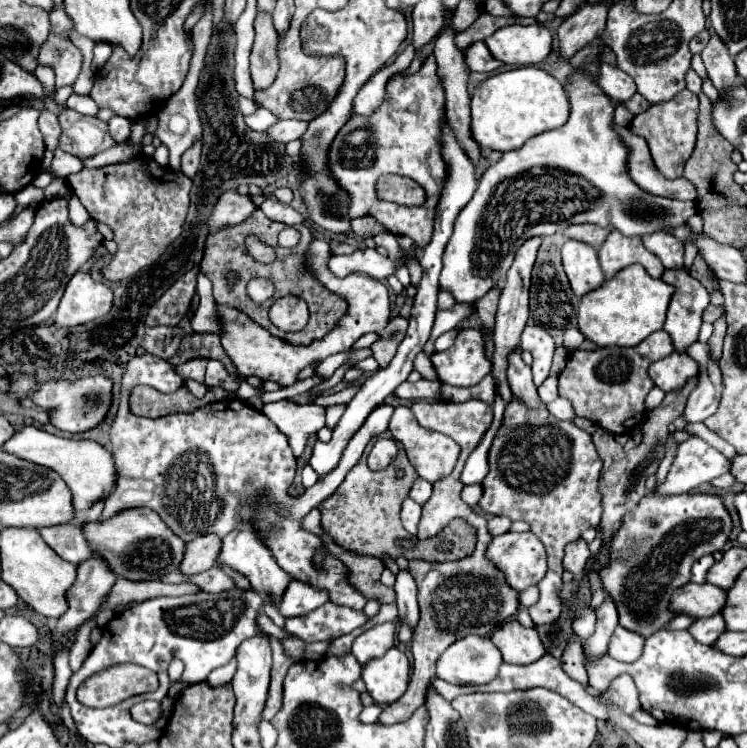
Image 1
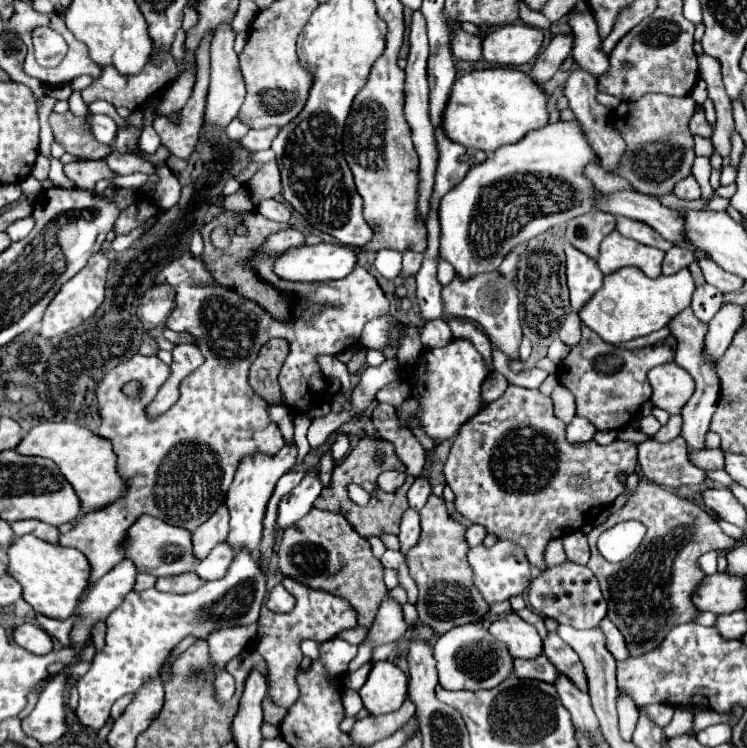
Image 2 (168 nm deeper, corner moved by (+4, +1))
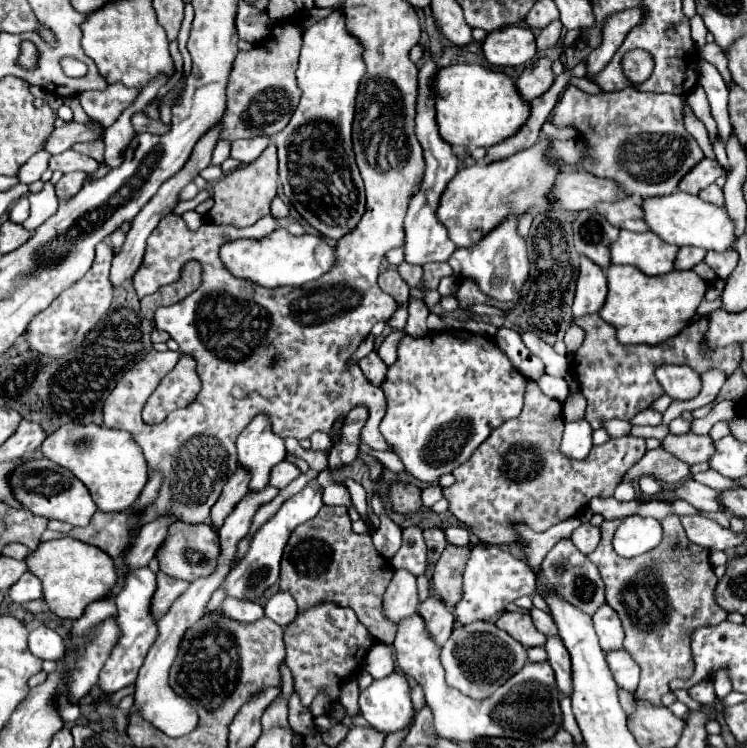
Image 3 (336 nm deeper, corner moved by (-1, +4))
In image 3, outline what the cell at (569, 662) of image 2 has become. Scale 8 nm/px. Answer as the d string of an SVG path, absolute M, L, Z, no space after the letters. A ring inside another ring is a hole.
M530 608L530 616L532 616L532 622L534 626L542 632L542 634L556 634L556 626L554 626L554 620L550 620L550 614L544 612L544 610L538 610L538 608Z

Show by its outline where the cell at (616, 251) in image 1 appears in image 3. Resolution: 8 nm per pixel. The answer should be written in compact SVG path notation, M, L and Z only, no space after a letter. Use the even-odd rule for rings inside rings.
M620 230L618 240L610 248L612 264L632 264L648 276L660 276L674 270L678 246L662 242L652 232Z

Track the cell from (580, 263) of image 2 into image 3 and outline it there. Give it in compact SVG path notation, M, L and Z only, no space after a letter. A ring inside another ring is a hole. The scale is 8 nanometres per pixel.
M582 256L576 298L572 304L574 316L598 312L606 302L606 294L608 294L608 286L606 286L604 270L594 262L590 262L586 256Z

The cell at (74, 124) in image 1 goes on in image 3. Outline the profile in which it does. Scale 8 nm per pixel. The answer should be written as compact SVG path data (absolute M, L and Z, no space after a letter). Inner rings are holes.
M82 142L82 144L74 144L72 146L76 152L80 152L80 154L86 154L86 156L90 156L90 158L94 158L96 162L102 162L102 158L104 158L104 142Z

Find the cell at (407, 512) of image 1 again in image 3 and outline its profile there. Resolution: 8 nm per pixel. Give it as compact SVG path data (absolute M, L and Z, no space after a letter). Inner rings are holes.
M410 526L402 532L402 548L392 558L394 568L406 568L412 574L420 576L428 570L428 550L422 538L422 530L418 526Z

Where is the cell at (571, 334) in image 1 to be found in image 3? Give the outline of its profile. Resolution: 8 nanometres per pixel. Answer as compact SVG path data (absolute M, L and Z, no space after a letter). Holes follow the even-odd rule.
M572 324L570 330L566 330L566 336L564 336L564 342L566 342L568 354L574 354L574 352L580 348L582 340L584 340L584 330L578 328L576 324Z

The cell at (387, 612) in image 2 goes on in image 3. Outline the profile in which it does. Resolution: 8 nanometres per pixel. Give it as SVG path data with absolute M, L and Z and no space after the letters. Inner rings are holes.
M394 570L394 578L384 594L384 610L392 622L414 614L418 610L416 576L408 570Z

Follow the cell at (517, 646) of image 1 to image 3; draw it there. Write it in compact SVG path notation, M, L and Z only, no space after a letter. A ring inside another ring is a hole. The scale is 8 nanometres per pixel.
M502 612L500 618L496 620L496 626L506 630L512 638L516 638L524 648L532 648L532 646L544 646L546 644L546 636L542 632L536 630L536 626L532 624L532 618L528 614L520 614L520 612Z

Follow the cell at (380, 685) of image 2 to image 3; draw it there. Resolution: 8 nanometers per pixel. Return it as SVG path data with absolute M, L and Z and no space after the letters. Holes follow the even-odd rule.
M390 674L374 680L360 692L360 710L372 728L378 732L398 732L412 724L414 706L410 702L410 686L404 674Z

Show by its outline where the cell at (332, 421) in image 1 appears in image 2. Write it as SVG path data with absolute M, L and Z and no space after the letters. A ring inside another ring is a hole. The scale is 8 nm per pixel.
M329 413L325 417L319 417L319 419L313 419L311 421L311 427L307 431L307 439L309 439L309 445L315 449L319 447L321 443L325 443L343 423L345 423L345 415L343 413Z

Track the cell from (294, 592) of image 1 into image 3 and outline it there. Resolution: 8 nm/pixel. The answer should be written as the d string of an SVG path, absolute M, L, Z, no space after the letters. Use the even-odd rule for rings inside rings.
M276 592L264 606L264 614L266 618L274 620L278 626L288 626L296 616L296 602L294 598L290 598L290 594L286 592Z

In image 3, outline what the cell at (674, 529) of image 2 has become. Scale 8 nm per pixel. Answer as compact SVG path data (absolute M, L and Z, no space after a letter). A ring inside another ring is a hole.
M678 516L660 520L664 528L664 540L658 548L636 556L622 558L612 550L612 532L616 532L620 520L604 520L600 524L602 540L598 548L588 556L606 584L606 602L616 610L624 628L624 648L642 668L640 684L634 696L660 706L660 698L670 692L668 682L672 678L688 678L694 662L690 652L690 634L700 626L714 626L726 620L728 612L722 610L714 598L718 578L712 572L708 560L710 550L692 544Z

